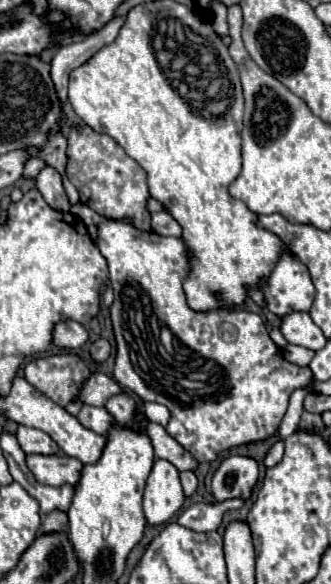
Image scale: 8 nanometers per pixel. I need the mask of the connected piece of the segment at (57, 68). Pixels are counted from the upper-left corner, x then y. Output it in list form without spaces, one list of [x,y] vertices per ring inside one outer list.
[[[124,17],[112,19],[96,35],[92,35],[92,37],[80,41],[80,43],[64,45],[64,47],[58,49],[58,53],[54,55],[54,59],[50,63],[50,77],[54,81],[54,87],[58,91],[58,99],[60,99],[62,105],[66,103],[66,89],[68,89],[70,71],[80,67],[82,63],[86,63],[100,47],[112,43],[116,39],[118,29],[122,27],[122,23],[124,23]]]

